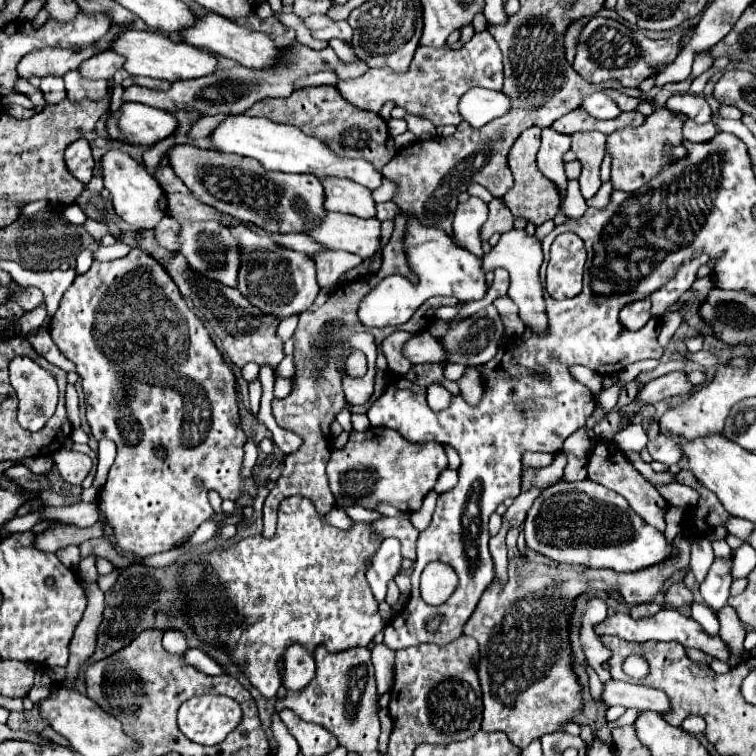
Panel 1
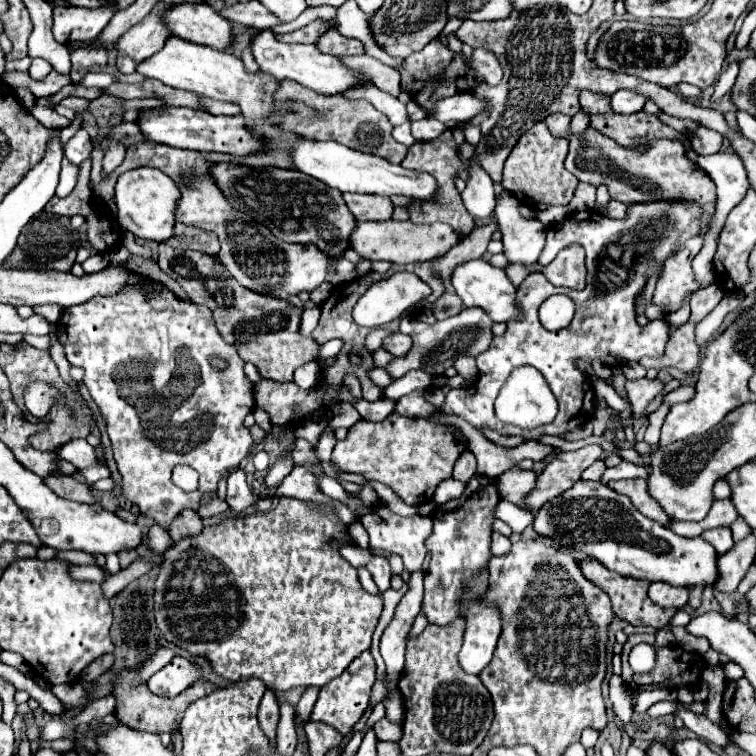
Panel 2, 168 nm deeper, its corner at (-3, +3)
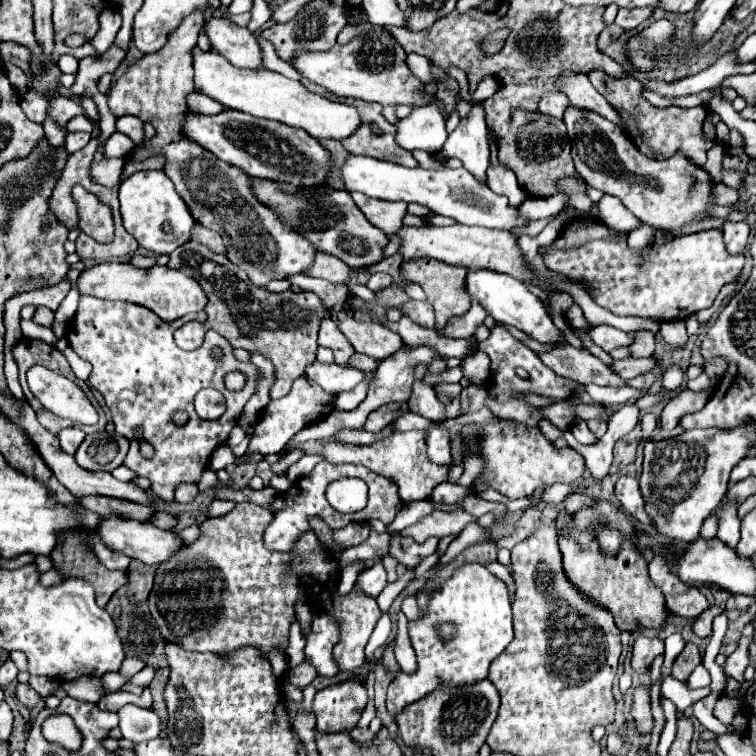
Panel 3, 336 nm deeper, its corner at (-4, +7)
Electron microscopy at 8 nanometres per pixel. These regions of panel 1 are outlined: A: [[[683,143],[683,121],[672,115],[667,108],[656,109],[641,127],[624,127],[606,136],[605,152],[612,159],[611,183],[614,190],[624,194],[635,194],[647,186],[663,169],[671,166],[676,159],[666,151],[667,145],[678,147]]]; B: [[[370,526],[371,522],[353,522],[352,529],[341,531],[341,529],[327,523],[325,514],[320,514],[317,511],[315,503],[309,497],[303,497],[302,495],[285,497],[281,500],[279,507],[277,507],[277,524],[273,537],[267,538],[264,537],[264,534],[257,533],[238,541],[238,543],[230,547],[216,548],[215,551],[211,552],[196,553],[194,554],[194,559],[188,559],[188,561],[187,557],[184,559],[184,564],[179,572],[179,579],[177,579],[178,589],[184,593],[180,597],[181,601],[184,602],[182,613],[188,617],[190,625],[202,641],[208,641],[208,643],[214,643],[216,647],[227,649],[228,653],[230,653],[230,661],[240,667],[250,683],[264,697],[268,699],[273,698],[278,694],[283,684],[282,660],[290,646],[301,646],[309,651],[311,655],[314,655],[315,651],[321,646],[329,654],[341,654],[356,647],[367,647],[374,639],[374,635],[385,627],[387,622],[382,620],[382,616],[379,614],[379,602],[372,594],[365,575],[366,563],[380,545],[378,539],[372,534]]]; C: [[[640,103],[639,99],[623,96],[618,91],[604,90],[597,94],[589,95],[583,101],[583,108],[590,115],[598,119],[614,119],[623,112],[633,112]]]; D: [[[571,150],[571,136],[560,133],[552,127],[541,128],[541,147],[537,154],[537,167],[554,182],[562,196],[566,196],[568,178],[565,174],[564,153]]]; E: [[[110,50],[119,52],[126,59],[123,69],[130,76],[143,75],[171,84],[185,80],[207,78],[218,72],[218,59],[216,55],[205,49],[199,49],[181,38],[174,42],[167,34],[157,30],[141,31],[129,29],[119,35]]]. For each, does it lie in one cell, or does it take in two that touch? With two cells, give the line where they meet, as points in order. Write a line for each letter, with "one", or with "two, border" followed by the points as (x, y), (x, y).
A: one
B: one
C: two, border (603, 93), (610, 94), (623, 111)
D: one
E: one

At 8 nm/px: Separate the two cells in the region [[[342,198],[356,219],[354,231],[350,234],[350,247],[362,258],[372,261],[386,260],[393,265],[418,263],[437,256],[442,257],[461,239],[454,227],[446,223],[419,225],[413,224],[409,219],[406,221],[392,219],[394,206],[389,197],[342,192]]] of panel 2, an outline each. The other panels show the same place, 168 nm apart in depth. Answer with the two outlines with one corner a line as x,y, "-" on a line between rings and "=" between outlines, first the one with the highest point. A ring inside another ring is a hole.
342,192
342,198
356,221
392,219
394,206
389,197
357,192
=
387,219
380,221
356,221
354,231
350,234
350,247
362,258
369,260
386,260
393,265
405,265
423,262
430,258
442,257
448,250
459,243
461,237
454,227
446,223
432,225
413,224
409,219
398,221

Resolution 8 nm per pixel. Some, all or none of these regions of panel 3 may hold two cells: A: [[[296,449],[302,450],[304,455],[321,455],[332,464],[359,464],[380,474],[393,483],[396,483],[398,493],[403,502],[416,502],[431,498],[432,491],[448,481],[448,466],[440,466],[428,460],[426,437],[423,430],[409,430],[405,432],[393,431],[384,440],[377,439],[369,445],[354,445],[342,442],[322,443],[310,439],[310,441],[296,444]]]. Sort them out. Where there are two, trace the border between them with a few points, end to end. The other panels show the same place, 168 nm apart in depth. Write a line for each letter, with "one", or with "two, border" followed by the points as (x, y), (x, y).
A: one

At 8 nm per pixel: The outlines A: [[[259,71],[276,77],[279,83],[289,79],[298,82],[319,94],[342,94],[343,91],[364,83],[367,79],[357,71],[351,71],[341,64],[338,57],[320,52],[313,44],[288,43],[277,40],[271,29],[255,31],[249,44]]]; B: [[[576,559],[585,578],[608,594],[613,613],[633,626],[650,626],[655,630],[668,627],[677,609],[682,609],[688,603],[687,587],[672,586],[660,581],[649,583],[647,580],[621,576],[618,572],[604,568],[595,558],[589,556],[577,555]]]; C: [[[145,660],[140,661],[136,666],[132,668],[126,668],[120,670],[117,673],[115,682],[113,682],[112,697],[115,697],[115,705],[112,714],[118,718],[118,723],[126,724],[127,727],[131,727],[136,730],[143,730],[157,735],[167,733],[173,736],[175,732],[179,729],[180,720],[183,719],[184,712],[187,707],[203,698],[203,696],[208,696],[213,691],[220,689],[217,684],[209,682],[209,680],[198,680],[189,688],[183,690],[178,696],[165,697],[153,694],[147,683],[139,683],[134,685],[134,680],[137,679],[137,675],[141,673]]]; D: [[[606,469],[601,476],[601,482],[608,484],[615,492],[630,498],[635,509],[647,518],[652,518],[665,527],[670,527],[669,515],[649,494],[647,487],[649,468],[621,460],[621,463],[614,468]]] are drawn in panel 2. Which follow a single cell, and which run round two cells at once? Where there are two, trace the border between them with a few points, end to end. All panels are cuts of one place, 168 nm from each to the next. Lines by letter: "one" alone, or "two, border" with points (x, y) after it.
A: one
B: two, border (650, 583), (647, 589), (648, 597), (658, 605), (673, 606), (676, 609)
C: one
D: two, border (646, 481), (642, 478), (613, 478), (607, 483)

